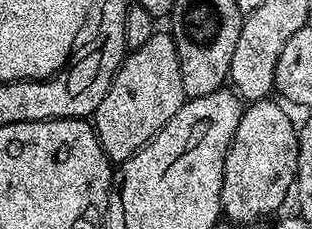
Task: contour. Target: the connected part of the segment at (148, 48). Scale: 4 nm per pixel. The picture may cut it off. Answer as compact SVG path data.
M155 32L148 44L129 51L116 72L104 100L95 108L92 125L104 152L111 163L127 162L133 154L172 120L187 101L184 84L180 80L180 60L174 36L169 32Z

